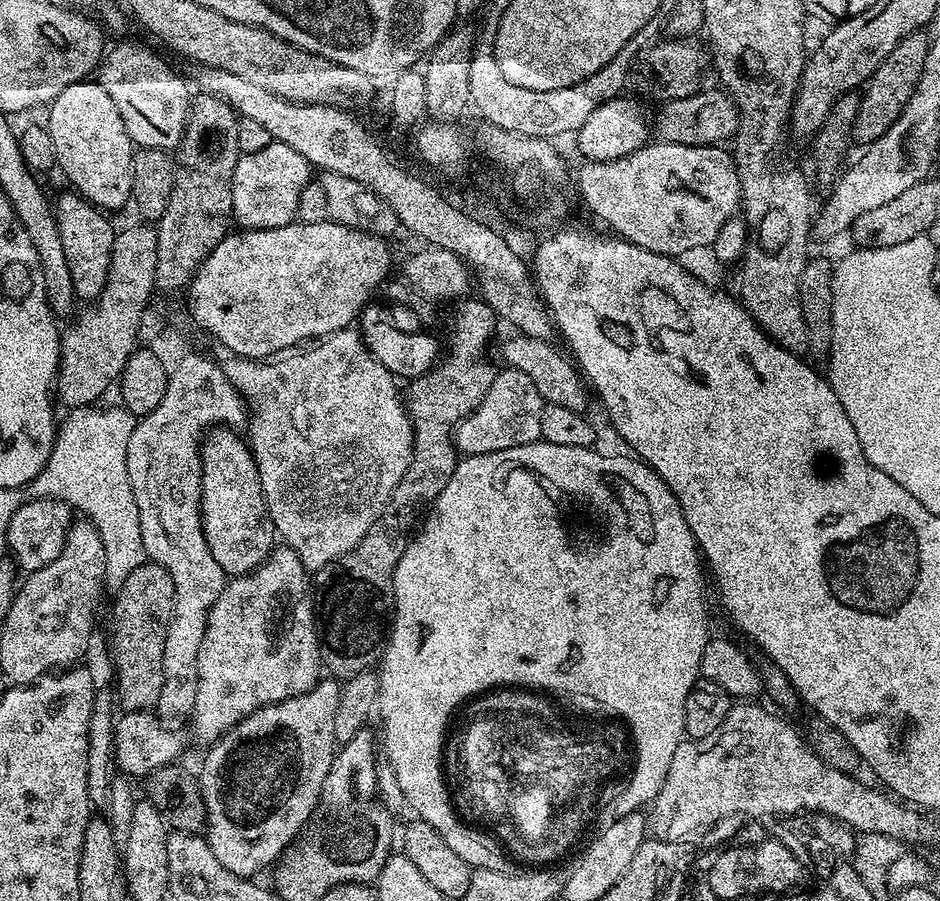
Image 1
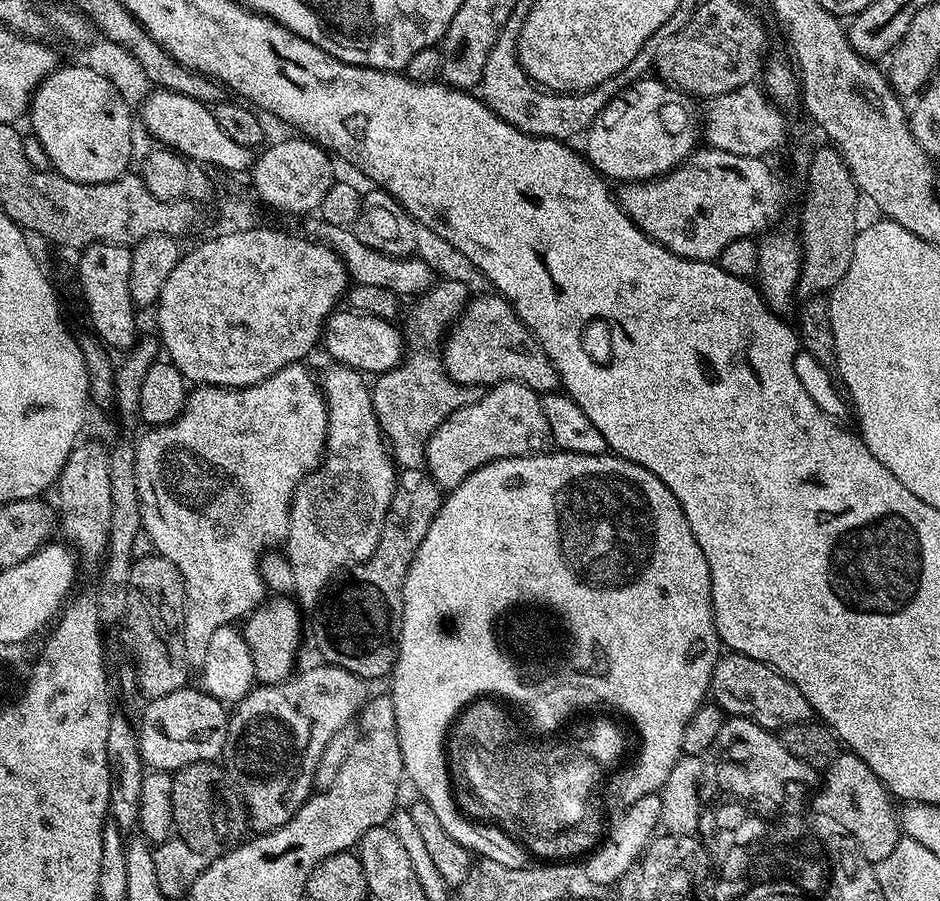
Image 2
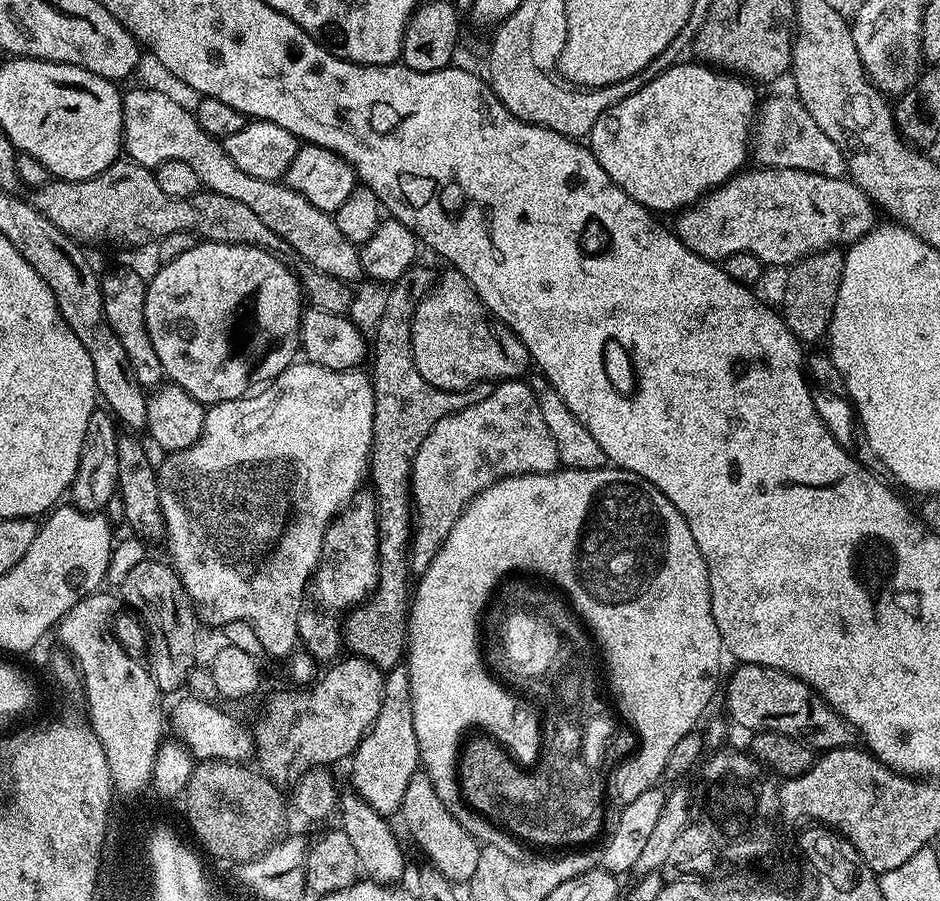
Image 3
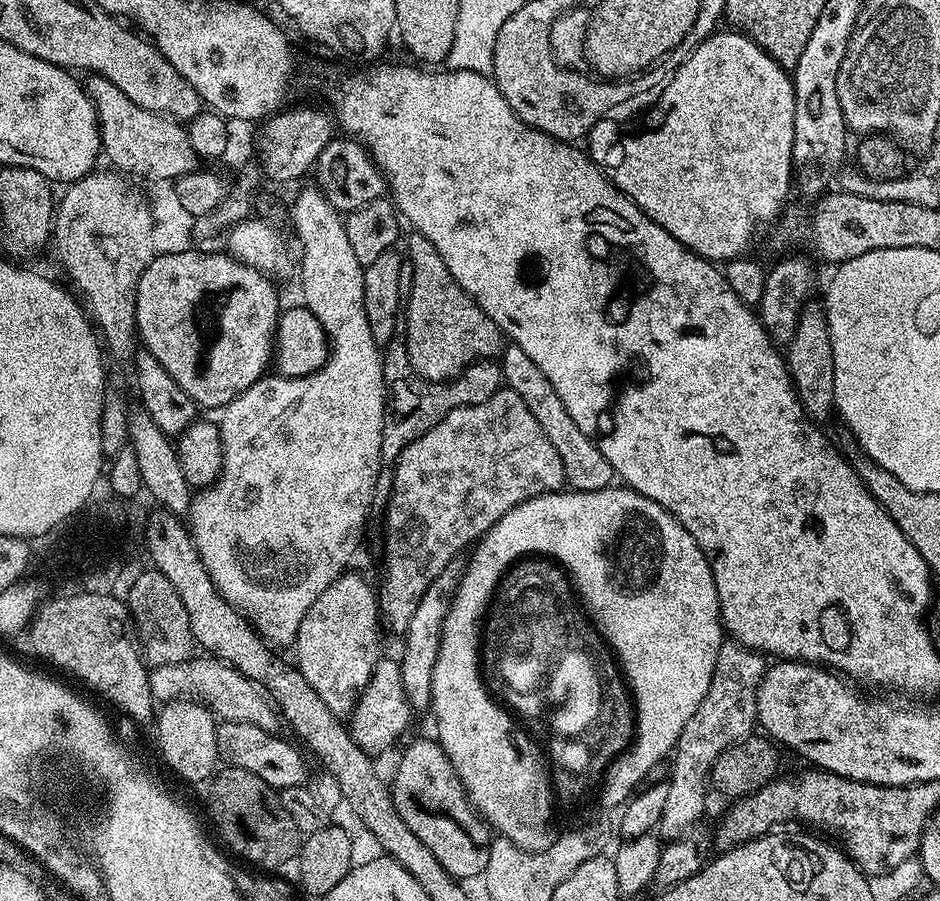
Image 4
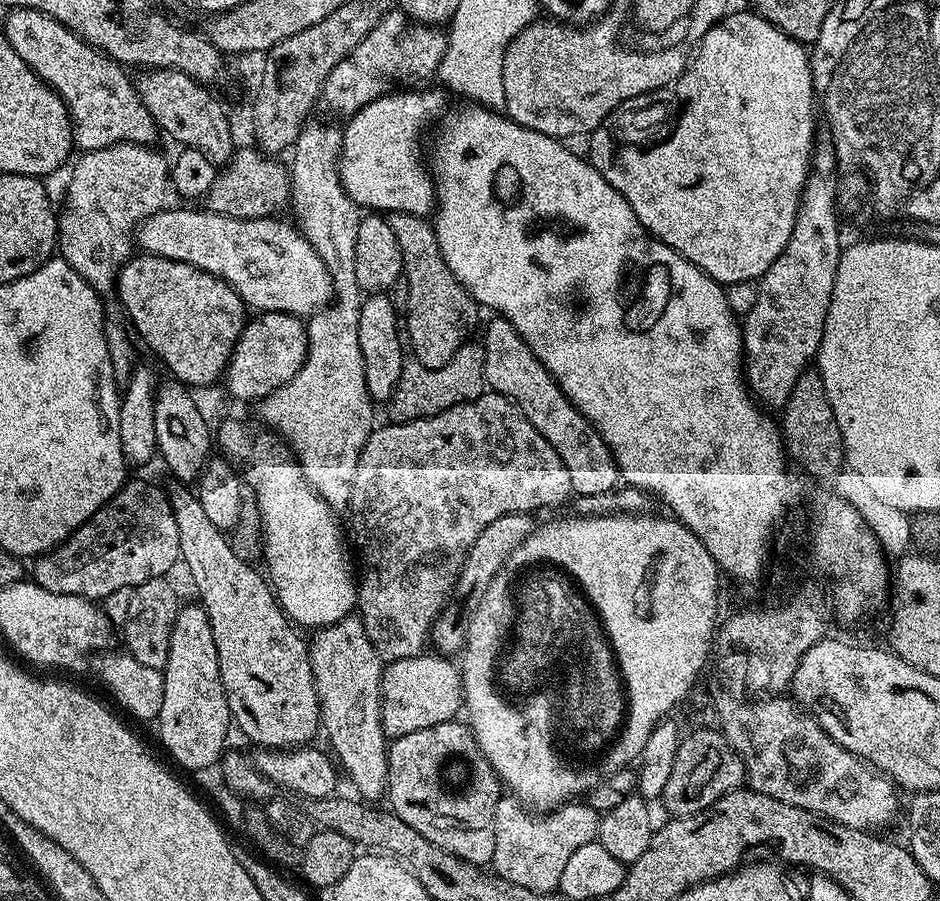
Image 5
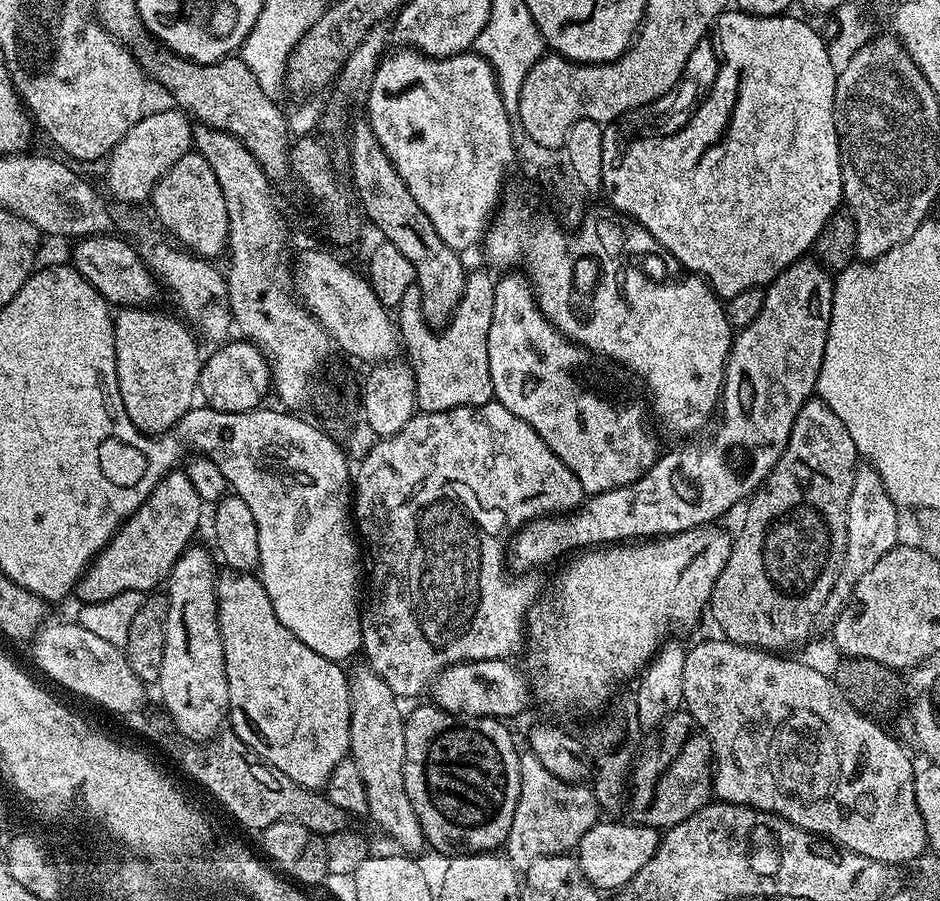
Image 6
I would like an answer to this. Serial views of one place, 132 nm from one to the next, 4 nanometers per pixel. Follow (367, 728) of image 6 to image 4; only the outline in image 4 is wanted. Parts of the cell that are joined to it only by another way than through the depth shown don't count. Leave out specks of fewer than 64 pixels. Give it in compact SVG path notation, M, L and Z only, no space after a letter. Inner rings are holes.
M353 570L345 571L306 610L294 651L294 666L314 686L322 702L330 706L330 714L341 718L351 717L360 698L360 691L368 685L374 666L382 659L380 652L380 602L378 592Z

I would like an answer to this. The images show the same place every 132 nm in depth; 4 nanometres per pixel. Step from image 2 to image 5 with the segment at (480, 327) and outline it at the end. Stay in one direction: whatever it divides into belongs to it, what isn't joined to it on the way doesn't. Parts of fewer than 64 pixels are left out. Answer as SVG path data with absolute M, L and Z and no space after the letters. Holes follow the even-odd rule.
M389 212L386 216L390 230L398 241L398 250L402 250L402 279L408 284L408 316L406 312L406 340L412 343L411 355L422 366L441 368L454 358L454 354L463 344L473 339L472 331L482 315L471 294L464 289L462 282L454 278L442 250L438 246L435 227L425 217Z

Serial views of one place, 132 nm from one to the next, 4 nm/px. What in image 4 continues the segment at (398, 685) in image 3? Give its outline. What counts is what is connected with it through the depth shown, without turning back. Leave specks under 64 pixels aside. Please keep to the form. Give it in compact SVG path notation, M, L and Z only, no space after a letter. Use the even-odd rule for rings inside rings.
M459 559L452 560L430 582L426 594L418 602L418 607L410 617L408 629L402 634L404 640L404 653L398 656L400 662L400 673L402 674L402 690L406 690L406 698L412 703L417 713L429 711L432 703L432 678L434 676L434 662L438 658L440 639L444 633L444 619L448 617L448 611L452 605L452 599L456 597L456 587L460 584L462 575L462 564Z

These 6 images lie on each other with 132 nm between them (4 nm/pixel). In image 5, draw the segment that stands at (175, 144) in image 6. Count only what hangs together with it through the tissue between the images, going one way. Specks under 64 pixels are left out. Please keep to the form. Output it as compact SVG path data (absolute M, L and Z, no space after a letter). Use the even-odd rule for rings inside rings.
M115 144L84 152L81 160L71 165L68 201L64 204L64 212L62 208L58 216L58 252L66 263L82 274L82 278L86 278L95 292L107 294L115 289L116 277L133 255L136 229L143 220L165 207L164 195L170 192L170 160L154 149L146 144Z

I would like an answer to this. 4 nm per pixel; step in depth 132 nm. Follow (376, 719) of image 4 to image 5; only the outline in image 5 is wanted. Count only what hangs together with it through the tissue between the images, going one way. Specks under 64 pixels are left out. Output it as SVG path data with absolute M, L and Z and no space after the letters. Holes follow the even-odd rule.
M421 654L402 658L384 664L384 673L380 683L380 713L384 734L395 738L402 734L414 734L414 730L426 730L426 726L438 726L447 720L456 720L464 702L464 682L459 667L452 665L451 659L439 654Z

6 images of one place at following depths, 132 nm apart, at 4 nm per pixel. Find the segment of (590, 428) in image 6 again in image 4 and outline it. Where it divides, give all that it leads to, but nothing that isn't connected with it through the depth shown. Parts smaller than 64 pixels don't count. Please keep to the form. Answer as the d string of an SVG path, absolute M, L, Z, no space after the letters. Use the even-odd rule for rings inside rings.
M509 343L498 363L503 383L510 390L514 390L514 394L518 394L522 402L526 402L526 410L534 414L538 426L542 426L542 434L546 434L546 438L550 438L550 443L554 445L554 450L558 450L558 458L562 458L565 485L574 492L589 492L609 487L613 483L614 473L610 462L606 462L606 454L602 454L602 450L598 450L598 446L594 446L594 442L586 438L582 430L578 430L574 418L570 418L566 406L562 406L562 398L558 398L554 386L546 382L546 374L542 374L542 370L538 370L538 366L530 362L526 350L522 350L517 344Z

